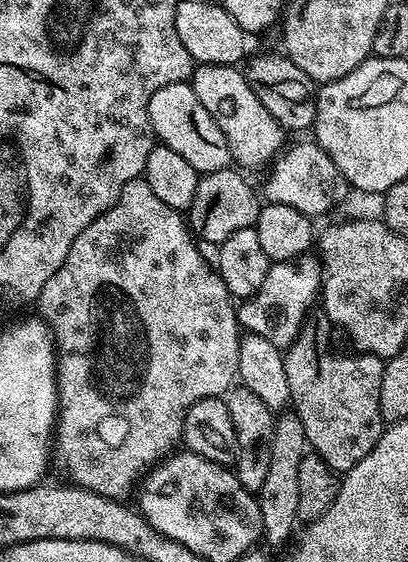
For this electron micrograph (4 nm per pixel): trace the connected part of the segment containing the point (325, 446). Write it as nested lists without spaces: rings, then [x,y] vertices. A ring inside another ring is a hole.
[[[323,316],[309,317],[300,337],[283,351],[290,406],[300,419],[307,445],[331,470],[346,472],[378,444],[386,429],[380,415],[380,389],[385,359],[373,354],[331,354],[319,350],[334,327]]]

